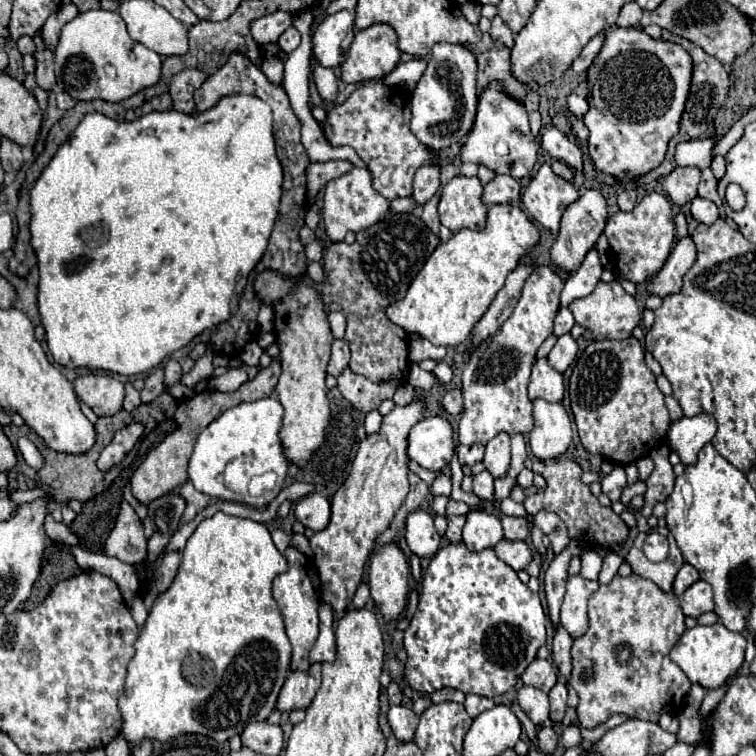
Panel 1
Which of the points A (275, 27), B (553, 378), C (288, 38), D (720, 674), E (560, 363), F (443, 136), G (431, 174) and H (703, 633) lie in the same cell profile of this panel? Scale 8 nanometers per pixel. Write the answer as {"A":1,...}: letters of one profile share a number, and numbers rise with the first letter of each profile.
{"A":1,"B":2,"C":3,"D":4,"E":5,"F":6,"G":7,"H":4}

